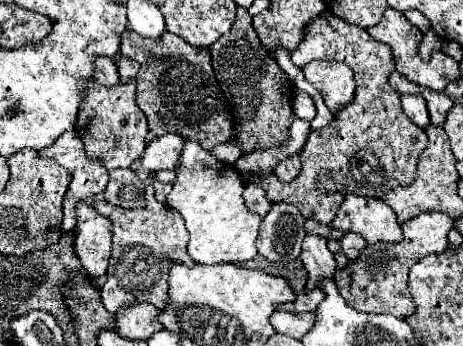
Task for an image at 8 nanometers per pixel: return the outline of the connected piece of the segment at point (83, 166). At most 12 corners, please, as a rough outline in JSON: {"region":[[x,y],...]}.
{"region":[[64,132],[40,156],[72,174],[64,196],[64,232],[74,232],[76,204],[106,190],[108,170]]}

